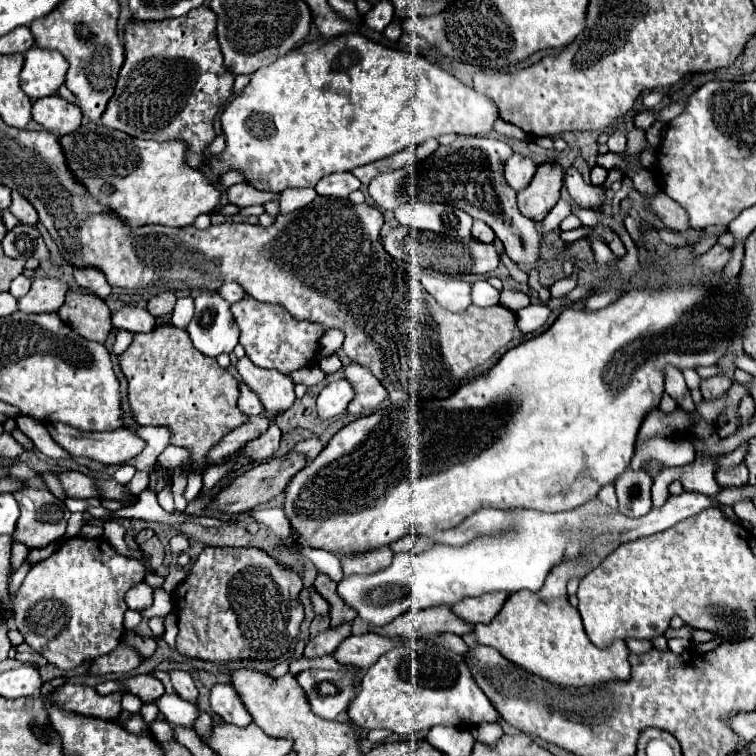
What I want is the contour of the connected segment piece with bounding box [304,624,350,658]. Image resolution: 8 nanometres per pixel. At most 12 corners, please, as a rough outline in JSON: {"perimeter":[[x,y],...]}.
{"perimeter":[[350,624],[308,640],[304,656],[332,654],[346,636]]}

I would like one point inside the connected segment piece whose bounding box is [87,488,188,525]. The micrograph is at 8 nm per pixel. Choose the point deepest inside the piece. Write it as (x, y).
(147, 508)

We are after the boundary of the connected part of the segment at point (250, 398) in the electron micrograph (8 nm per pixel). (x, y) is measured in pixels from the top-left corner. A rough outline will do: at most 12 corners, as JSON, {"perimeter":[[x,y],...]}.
{"perimeter":[[239,384],[238,408],[246,416],[262,412],[258,396]]}

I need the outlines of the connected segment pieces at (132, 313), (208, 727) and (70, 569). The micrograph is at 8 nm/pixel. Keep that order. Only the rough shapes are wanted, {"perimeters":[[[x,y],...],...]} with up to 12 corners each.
{"perimeters":[[[138,306],[112,314],[114,328],[150,332],[154,316]],[[200,712],[194,730],[208,736],[214,728],[210,714]],[[68,538],[14,598],[62,670],[112,652],[138,558]]]}

